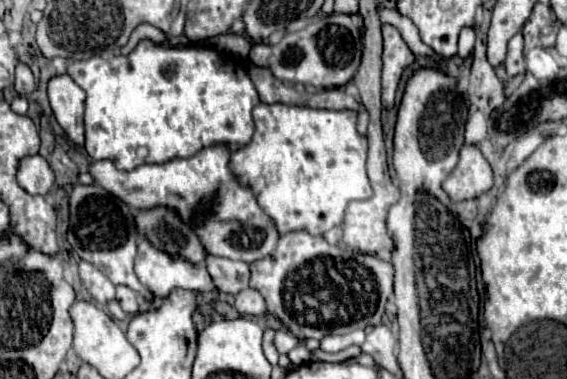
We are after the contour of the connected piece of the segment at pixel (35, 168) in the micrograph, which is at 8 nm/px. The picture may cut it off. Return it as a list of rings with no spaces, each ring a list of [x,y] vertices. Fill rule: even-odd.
[[[32,155],[32,157],[24,157],[18,163],[16,179],[26,193],[46,195],[50,191],[50,187],[54,185],[54,171],[50,169],[50,165],[46,163],[44,157]]]

